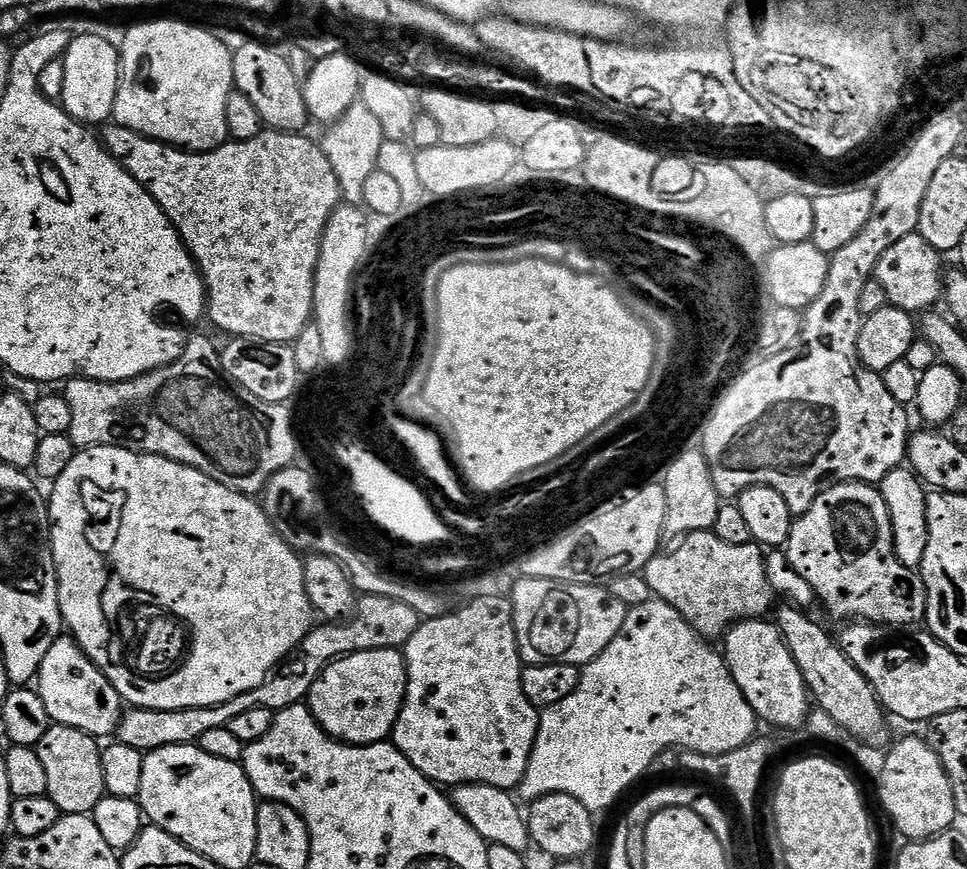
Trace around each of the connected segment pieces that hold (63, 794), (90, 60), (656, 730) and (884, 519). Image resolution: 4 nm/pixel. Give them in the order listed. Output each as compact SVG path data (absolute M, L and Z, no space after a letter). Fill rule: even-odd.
M53 724L36 744L36 753L46 769L47 796L63 815L87 816L106 794L102 778L102 748L96 744L99 744L97 737L61 724Z
M76 36L68 41L68 48L63 54L66 79L62 82L62 94L59 103L65 112L71 114L76 121L85 126L100 124L104 126L112 120L114 102L118 98L118 86L120 85L120 50L114 43L111 44L104 36Z
M653 598L642 602L642 606L628 609L628 617L618 638L614 638L614 642L610 642L610 646L606 646L606 650L602 650L602 654L598 654L598 658L583 665L578 690L574 690L574 694L570 694L570 698L558 702L558 706L550 706L540 712L540 725L534 742L534 750L530 754L530 762L526 766L526 774L518 786L519 799L531 802L546 794L570 794L576 796L578 802L582 802L582 806L592 809L593 813L600 814L603 808L610 807L667 748L697 752L701 756L724 756L753 740L757 735L757 714L750 706L750 702L746 702L742 690L738 690L738 682L734 682L723 655L717 649L715 652L708 644L711 643L699 632L694 631L687 618L665 600Z
M836 484L832 488L828 488L814 502L814 506L810 506L810 510L806 510L806 514L795 517L792 521L792 529L790 530L790 538L786 545L788 561L794 570L798 570L798 574L802 574L802 578L806 578L806 582L810 582L810 586L814 590L817 601L832 616L841 616L844 622L871 622L874 624L883 624L885 626L916 626L916 624L925 619L928 607L926 606L926 586L921 578L919 571L907 568L900 560L899 554L896 553L894 546L894 530L890 526L890 510L886 510L886 502L882 498L879 487L871 484Z

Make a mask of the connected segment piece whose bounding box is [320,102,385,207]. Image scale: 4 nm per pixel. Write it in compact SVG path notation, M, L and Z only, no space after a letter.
M357 102L327 128L329 130L324 138L321 138L320 145L327 160L334 167L343 201L349 207L361 207L364 202L366 180L370 174L377 171L378 154L381 153L381 147L385 142L382 124L364 103Z

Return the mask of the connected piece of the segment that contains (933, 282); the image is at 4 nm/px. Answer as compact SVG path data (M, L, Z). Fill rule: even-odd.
M919 231L906 234L899 242L894 242L882 258L878 258L878 266L874 279L882 282L882 290L886 290L886 298L891 307L906 310L913 314L924 314L935 309L936 303L941 303L945 295L946 267L945 257L926 238L922 238Z

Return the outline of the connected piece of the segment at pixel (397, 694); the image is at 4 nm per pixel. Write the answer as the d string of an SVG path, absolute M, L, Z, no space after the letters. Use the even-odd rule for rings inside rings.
M401 649L366 650L328 665L323 676L314 682L306 703L324 733L335 740L343 744L378 744L391 737L407 685L408 667Z

